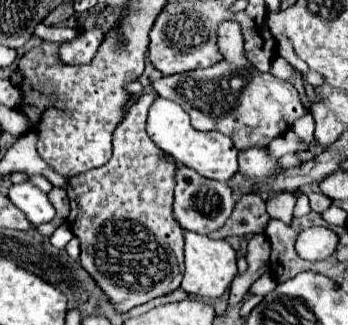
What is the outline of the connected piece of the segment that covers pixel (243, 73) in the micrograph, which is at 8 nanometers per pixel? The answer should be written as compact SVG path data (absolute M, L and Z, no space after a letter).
M225 20L219 24L217 48L223 54L221 62L185 74L161 76L159 80L151 82L159 96L173 100L187 110L193 128L219 130L233 140L237 150L247 150L249 146L267 146L273 138L285 134L297 118L309 112L291 82L259 72L245 58L243 34L237 22Z

